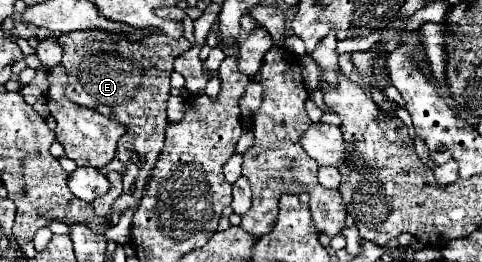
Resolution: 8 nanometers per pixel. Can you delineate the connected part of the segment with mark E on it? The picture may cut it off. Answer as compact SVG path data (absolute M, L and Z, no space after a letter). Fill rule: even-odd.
M108 30L66 32L58 36L58 44L64 50L62 64L68 75L68 98L74 104L90 106L126 126L126 134L118 140L116 148L116 158L126 166L122 172L124 190L104 216L108 224L112 214L124 214L128 208L136 208L144 196L150 170L164 148L164 130L168 124L166 100L170 96L170 74L174 70L172 62L192 48L192 44L186 38L174 40L166 34L150 34L134 42L126 40L124 32L110 32L110 44L102 44L100 32Z

